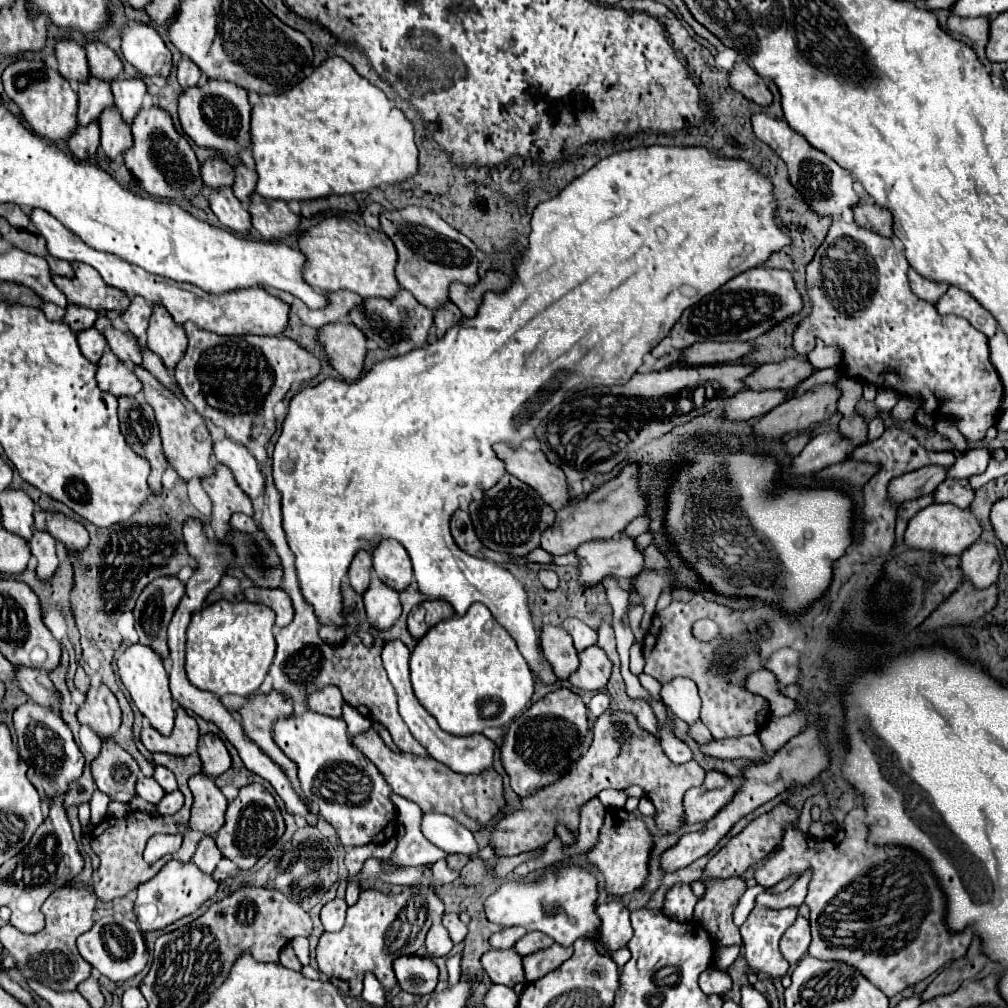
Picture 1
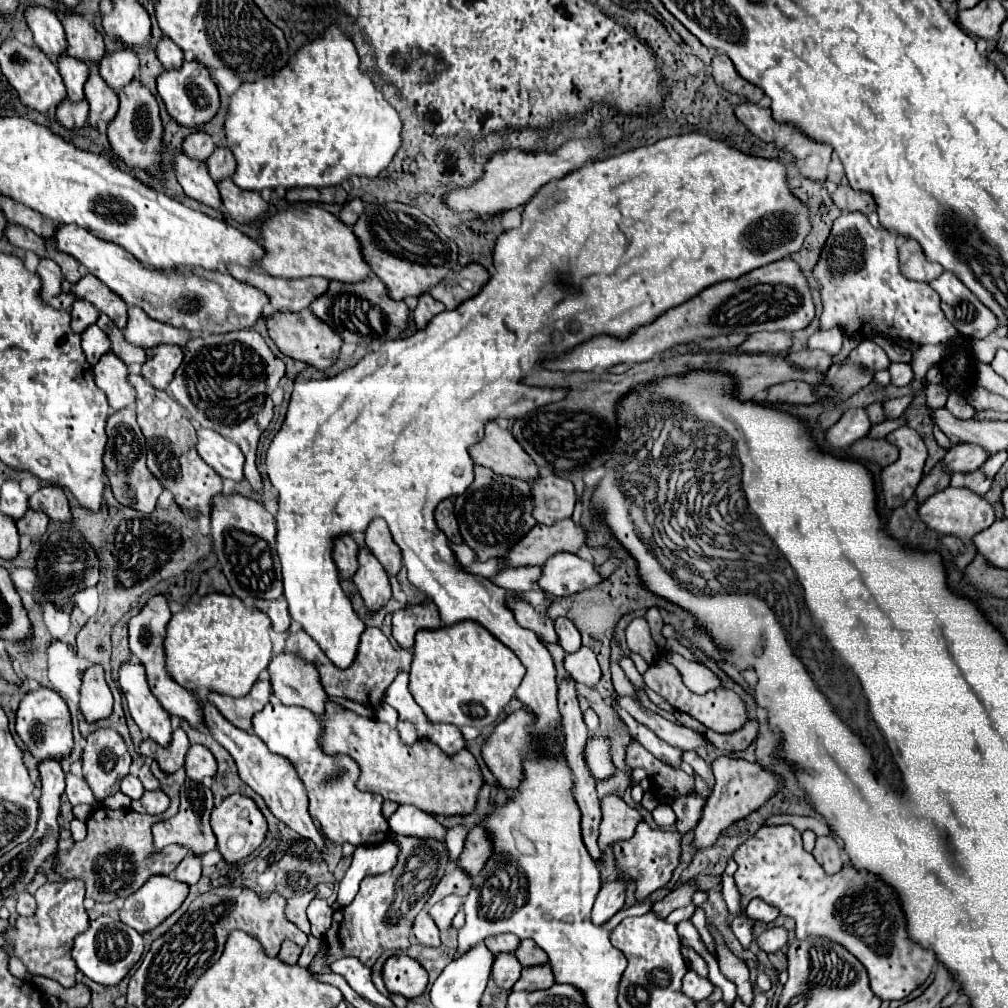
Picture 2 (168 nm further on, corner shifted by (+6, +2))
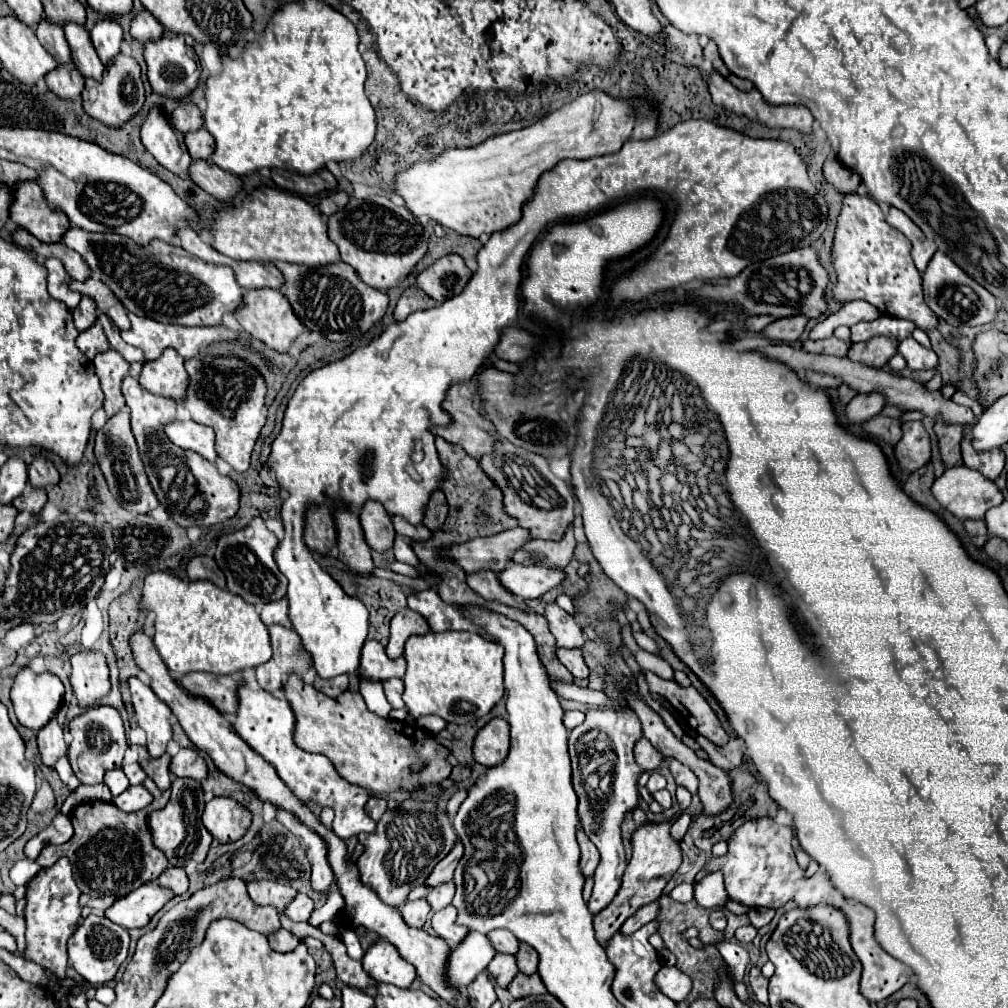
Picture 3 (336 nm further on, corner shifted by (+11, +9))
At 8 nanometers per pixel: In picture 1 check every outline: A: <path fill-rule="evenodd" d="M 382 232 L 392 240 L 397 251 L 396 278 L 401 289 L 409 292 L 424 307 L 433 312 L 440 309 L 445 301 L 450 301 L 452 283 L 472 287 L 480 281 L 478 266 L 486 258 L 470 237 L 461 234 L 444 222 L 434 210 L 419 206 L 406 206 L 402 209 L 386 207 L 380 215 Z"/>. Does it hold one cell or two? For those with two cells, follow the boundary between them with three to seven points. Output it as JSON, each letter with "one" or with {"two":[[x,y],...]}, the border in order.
{"A":"one"}

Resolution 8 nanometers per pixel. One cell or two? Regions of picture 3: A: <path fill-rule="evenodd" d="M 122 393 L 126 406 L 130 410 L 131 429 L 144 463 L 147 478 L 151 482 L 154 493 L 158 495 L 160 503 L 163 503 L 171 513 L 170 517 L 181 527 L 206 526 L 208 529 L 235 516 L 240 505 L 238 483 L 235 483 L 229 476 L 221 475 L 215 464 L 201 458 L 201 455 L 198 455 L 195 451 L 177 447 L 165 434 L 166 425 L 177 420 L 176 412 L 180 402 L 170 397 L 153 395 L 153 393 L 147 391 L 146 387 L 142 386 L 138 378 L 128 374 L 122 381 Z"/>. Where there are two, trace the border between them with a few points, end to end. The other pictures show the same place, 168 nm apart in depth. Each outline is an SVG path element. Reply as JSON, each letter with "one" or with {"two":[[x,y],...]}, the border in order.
{"A":"one"}

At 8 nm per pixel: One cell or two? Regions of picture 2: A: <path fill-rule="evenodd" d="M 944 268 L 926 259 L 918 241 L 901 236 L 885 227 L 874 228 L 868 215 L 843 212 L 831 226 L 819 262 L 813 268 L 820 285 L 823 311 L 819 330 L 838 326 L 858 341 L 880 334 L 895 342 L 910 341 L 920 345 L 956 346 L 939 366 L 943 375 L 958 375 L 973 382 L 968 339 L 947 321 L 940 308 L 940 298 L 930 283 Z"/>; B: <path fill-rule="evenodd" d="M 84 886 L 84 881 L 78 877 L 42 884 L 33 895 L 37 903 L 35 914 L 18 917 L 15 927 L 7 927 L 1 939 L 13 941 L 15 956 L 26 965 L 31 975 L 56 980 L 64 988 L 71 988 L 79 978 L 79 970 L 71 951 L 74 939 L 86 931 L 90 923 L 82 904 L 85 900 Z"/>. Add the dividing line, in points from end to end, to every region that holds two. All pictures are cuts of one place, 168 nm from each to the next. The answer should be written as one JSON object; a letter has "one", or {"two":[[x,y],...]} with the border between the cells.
{"A":{"two":[[900,237],[898,239],[900,270],[910,279],[929,283]]},"B":"one"}

